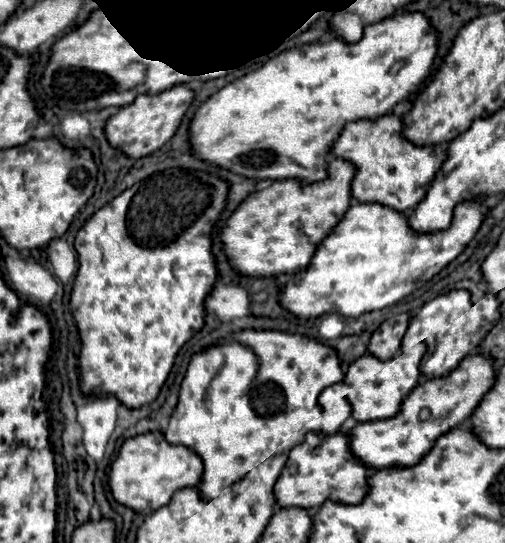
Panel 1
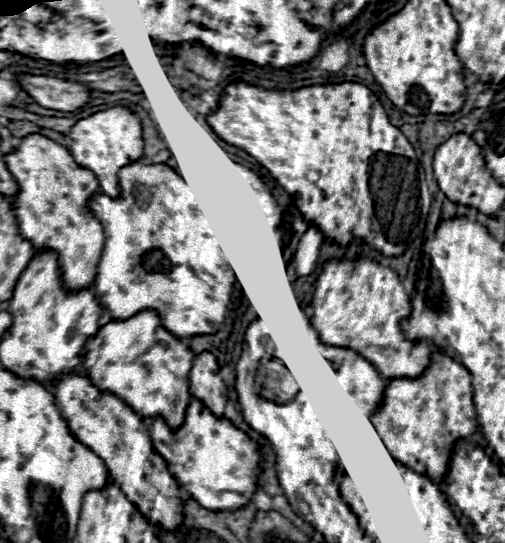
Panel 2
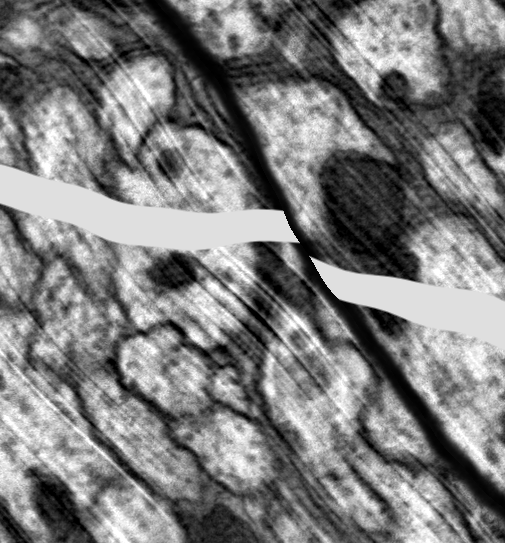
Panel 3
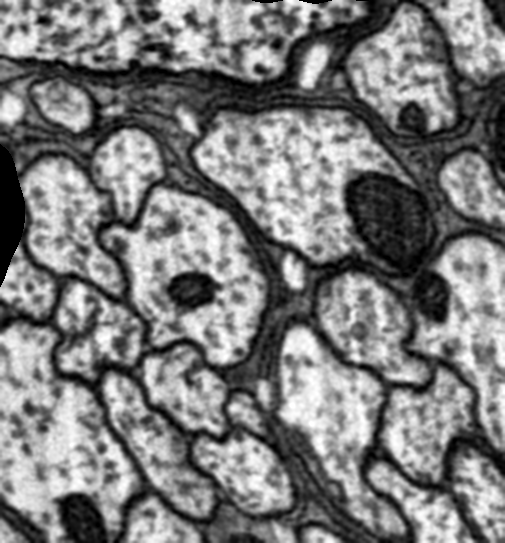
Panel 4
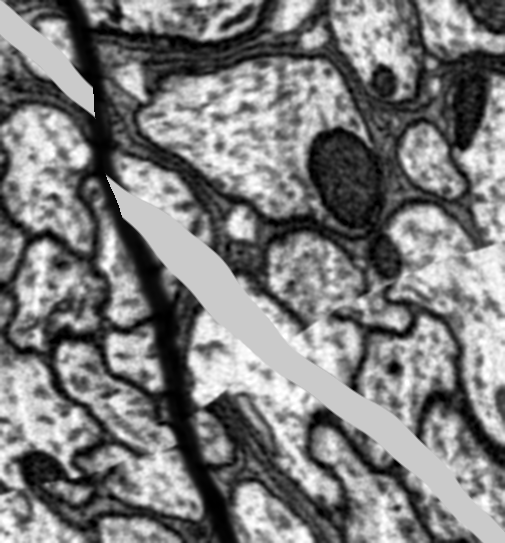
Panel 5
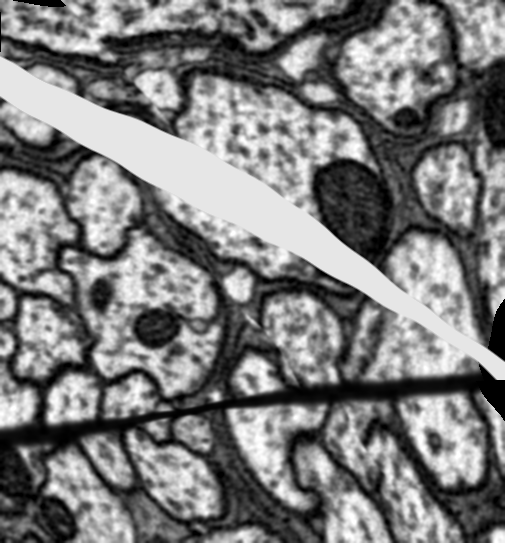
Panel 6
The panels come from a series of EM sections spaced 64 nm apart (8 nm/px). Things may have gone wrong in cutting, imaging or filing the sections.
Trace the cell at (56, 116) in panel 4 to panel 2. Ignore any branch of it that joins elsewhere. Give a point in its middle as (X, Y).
(54, 94)

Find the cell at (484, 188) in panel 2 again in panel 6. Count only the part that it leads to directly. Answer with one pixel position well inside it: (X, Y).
(444, 180)

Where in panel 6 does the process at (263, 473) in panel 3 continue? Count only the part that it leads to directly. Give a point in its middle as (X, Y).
(171, 476)

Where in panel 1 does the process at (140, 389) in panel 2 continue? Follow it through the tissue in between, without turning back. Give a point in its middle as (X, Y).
(377, 387)

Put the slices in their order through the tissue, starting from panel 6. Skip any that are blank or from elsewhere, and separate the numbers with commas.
6, 1, 5, 4, 3, 2

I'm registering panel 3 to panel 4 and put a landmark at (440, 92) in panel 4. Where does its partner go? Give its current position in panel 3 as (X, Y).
(423, 57)

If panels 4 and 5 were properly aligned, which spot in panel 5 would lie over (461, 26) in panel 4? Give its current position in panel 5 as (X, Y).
(434, 7)

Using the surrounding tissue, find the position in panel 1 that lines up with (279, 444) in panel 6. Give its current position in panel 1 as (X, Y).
(404, 256)

